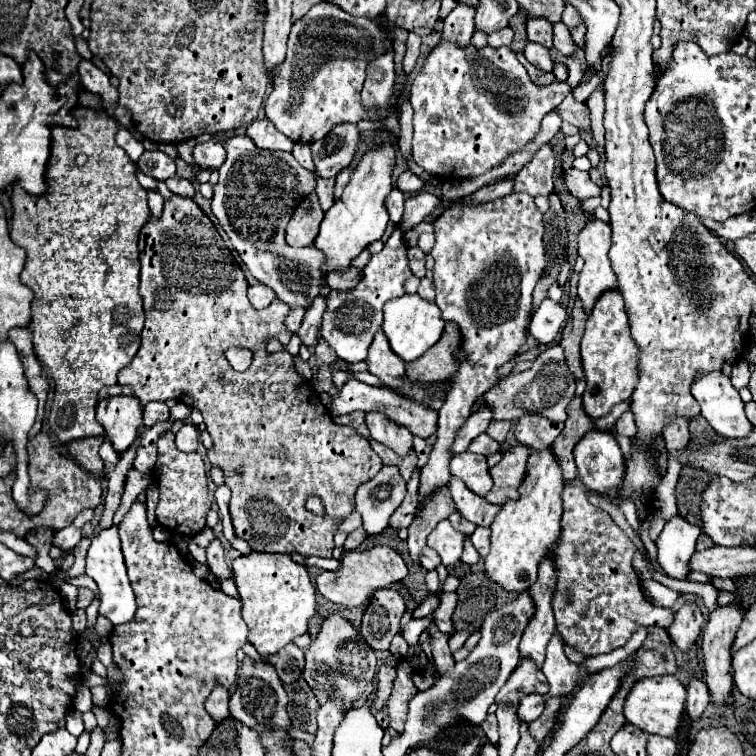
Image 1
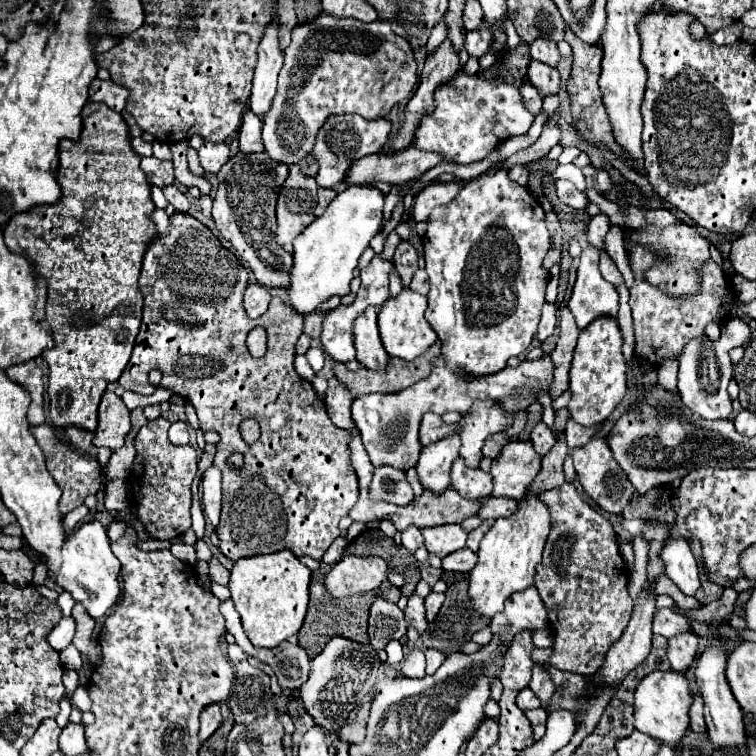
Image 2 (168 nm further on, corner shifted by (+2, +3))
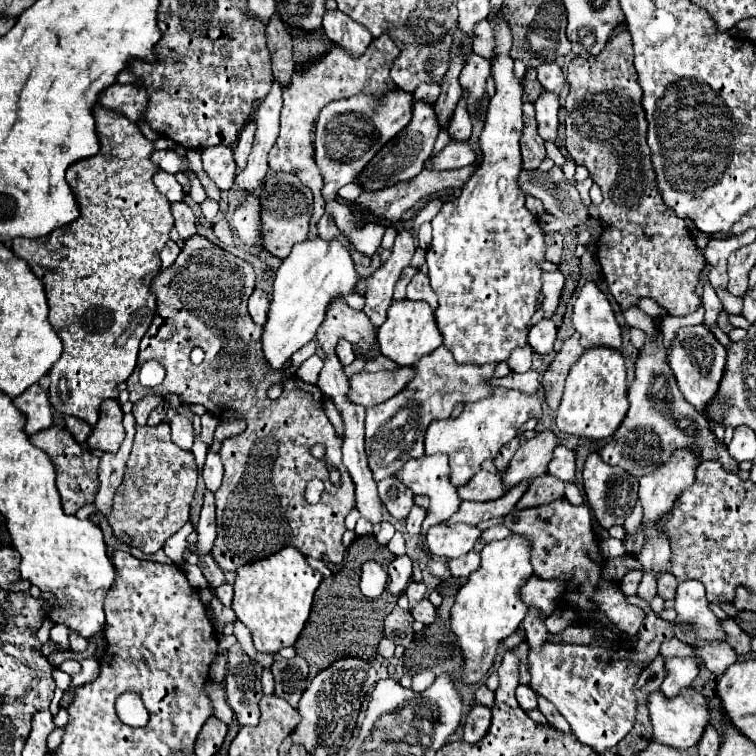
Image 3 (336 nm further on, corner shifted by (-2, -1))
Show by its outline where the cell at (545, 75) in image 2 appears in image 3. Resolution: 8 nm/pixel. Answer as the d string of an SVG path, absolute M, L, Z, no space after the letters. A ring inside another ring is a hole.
M544 89L534 105L536 105L536 121L538 121L540 137L544 141L556 139L558 111L560 111L560 97L558 97L558 93L550 93L548 89Z

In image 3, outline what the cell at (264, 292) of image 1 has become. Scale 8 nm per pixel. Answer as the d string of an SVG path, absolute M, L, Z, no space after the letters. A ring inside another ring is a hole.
M254 289L254 293L250 295L250 301L248 301L248 311L250 311L250 317L254 319L254 323L264 325L268 309L270 309L268 295L262 289Z

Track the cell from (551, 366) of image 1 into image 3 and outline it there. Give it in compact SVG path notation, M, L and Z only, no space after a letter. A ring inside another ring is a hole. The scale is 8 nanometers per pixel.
M442 345L434 353L422 357L416 365L416 377L406 385L404 391L394 395L392 399L374 405L366 409L366 455L368 455L368 465L374 473L374 479L380 481L384 477L390 477L402 469L402 465L414 457L424 455L424 433L430 421L434 419L448 419L456 403L468 403L468 401L480 401L488 397L494 391L494 385L490 383L494 379L494 365L458 365L452 357L452 353Z

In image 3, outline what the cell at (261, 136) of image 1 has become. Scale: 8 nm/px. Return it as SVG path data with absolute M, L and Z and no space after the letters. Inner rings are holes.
M248 121L246 127L242 129L240 137L238 137L238 143L236 143L236 149L234 149L234 159L236 159L238 169L244 169L246 167L246 159L248 159L252 141L254 141L254 131L256 131L254 121Z

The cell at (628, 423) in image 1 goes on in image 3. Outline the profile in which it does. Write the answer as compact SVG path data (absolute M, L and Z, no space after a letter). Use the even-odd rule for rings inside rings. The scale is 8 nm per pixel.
M630 305L624 309L624 321L630 327L638 327L646 333L646 343L640 349L640 357L636 361L636 379L628 389L630 409L622 421L622 425L614 433L614 441L602 447L600 455L608 465L618 465L626 469L634 477L642 477L662 467L676 449L698 449L700 463L704 461L720 461L726 471L738 471L738 463L728 453L726 443L718 443L714 431L708 425L708 419L700 415L680 393L672 369L666 361L666 347L662 343L662 333L652 325L652 319Z

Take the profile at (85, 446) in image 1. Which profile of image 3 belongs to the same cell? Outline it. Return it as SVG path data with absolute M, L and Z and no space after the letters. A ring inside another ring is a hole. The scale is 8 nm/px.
M66 417L66 429L74 435L74 439L76 439L80 445L84 445L86 439L90 437L90 433L92 433L92 427L90 427L86 421L80 421L80 419L76 419L76 417Z

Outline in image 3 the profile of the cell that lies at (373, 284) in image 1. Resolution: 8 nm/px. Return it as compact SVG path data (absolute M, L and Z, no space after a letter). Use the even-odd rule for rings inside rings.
M338 341L336 355L338 355L342 365L350 365L354 361L354 357L356 357L356 353L354 353L354 349L352 349L352 345L348 341Z

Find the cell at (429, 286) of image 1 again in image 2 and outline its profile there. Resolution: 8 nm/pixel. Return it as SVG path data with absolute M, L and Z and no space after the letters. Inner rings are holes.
M418 269L412 277L412 283L410 283L410 289L420 293L420 295L428 295L428 273L424 269Z

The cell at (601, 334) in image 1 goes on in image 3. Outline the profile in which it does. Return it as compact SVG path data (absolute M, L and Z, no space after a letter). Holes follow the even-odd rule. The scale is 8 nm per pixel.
M590 347L570 369L564 397L558 407L556 427L588 439L606 439L622 423L628 409L626 399L626 365L620 351L610 347Z

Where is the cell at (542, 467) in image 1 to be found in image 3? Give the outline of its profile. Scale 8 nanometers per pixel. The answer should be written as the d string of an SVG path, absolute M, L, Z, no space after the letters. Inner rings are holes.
M510 533L506 539L488 543L480 551L480 569L474 571L466 585L458 591L450 623L458 637L458 647L464 653L464 683L478 683L484 677L496 657L498 643L512 635L526 617L528 609L520 601L520 589L534 573L530 565L530 551L532 545L528 537L518 537L518 533Z

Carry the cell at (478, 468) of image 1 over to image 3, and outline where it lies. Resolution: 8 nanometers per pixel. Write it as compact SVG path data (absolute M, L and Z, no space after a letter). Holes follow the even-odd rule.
M478 471L472 481L458 487L458 497L466 501L494 501L506 493L506 487L500 475L492 475L488 471Z

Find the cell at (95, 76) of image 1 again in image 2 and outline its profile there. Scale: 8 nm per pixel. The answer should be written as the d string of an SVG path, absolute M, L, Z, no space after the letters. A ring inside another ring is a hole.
M94 79L90 85L90 101L100 101L106 103L114 111L122 111L126 107L128 99L128 89L122 85L116 85L114 81L100 81Z

